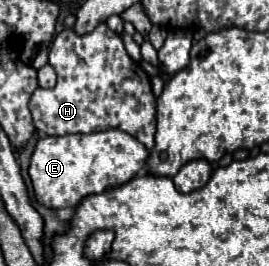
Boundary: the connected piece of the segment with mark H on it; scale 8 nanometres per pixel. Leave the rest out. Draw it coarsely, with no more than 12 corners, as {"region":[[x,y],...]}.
{"region":[[107,23],[57,33],[41,139],[119,127],[153,149],[156,99]]}

